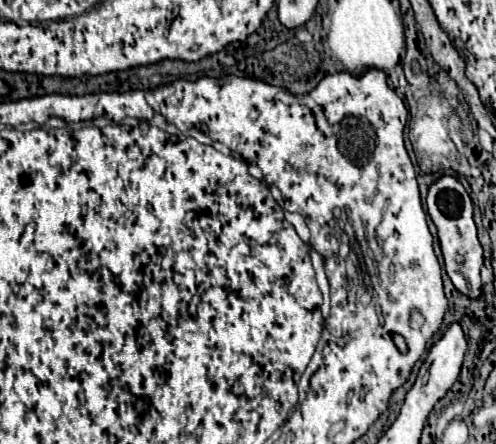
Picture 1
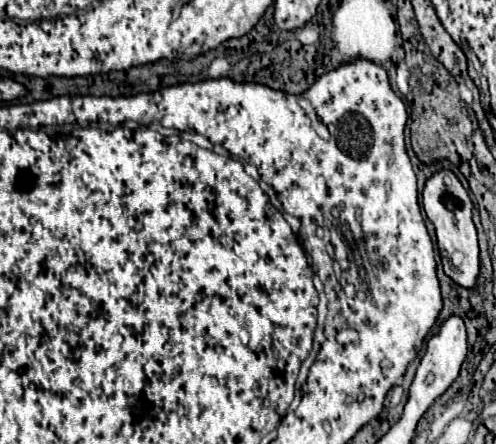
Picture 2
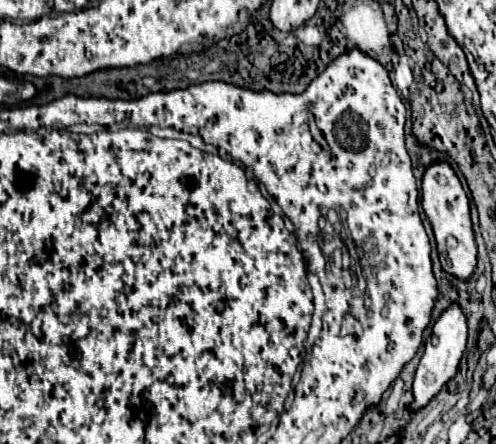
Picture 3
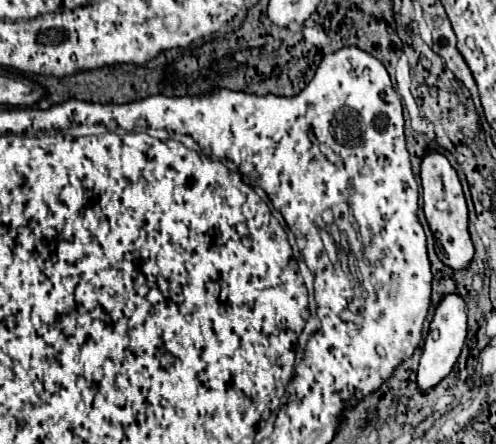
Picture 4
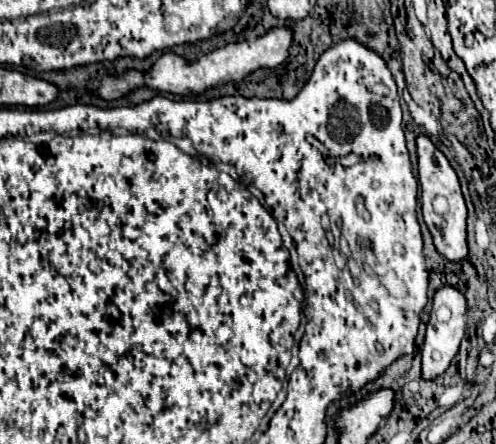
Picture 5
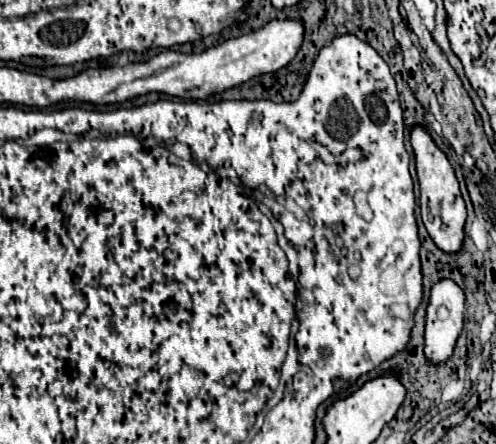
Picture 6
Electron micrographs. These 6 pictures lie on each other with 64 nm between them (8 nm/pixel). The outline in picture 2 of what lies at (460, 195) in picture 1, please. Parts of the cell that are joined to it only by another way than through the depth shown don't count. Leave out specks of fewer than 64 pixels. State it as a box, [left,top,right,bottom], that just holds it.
[422,170,480,288]

